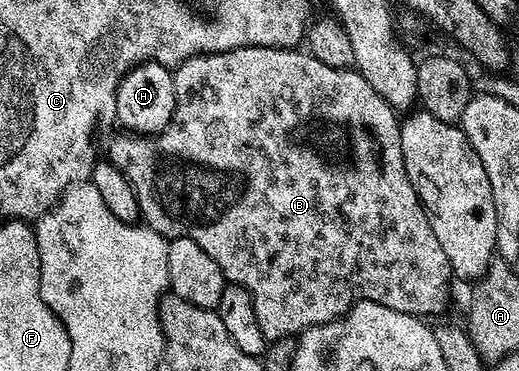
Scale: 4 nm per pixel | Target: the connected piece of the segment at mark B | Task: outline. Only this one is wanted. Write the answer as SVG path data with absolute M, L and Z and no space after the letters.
M239 46L226 52L217 54L199 54L190 60L186 60L180 66L175 67L172 75L174 80L174 92L176 93L176 107L174 116L166 128L157 134L134 134L131 132L119 132L108 142L108 158L114 165L120 169L120 174L126 181L132 185L132 194L136 197L136 206L140 209L143 225L149 226L154 232L158 232L163 238L169 240L173 238L189 238L222 268L225 279L233 286L244 286L246 292L254 300L254 316L258 316L258 328L262 328L262 336L269 343L274 343L279 338L292 338L309 330L312 326L326 324L345 314L354 304L359 302L373 302L374 304L386 304L386 308L394 308L394 312L403 314L414 314L417 316L429 316L428 314L440 314L448 306L448 289L454 283L454 275L450 268L450 260L446 260L446 252L442 252L442 244L438 244L438 236L434 236L434 228L430 228L428 213L424 210L424 205L420 202L420 197L414 192L414 184L410 184L410 176L406 176L406 164L402 160L402 144L400 143L400 122L398 121L397 111L392 106L370 88L368 81L360 75L359 70L355 68L340 69L322 64L321 60L316 60L314 55L305 52L300 48L285 48L282 46Z

